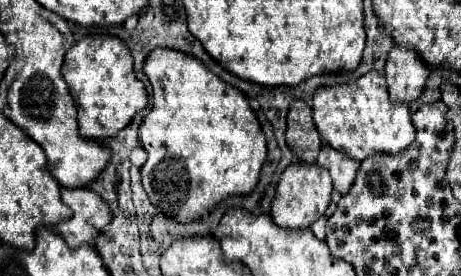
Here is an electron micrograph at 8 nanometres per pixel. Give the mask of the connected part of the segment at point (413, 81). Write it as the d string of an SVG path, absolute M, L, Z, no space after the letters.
M393 43L385 67L385 79L389 85L391 101L409 103L417 99L427 81L427 73L429 67L415 49L407 49Z

